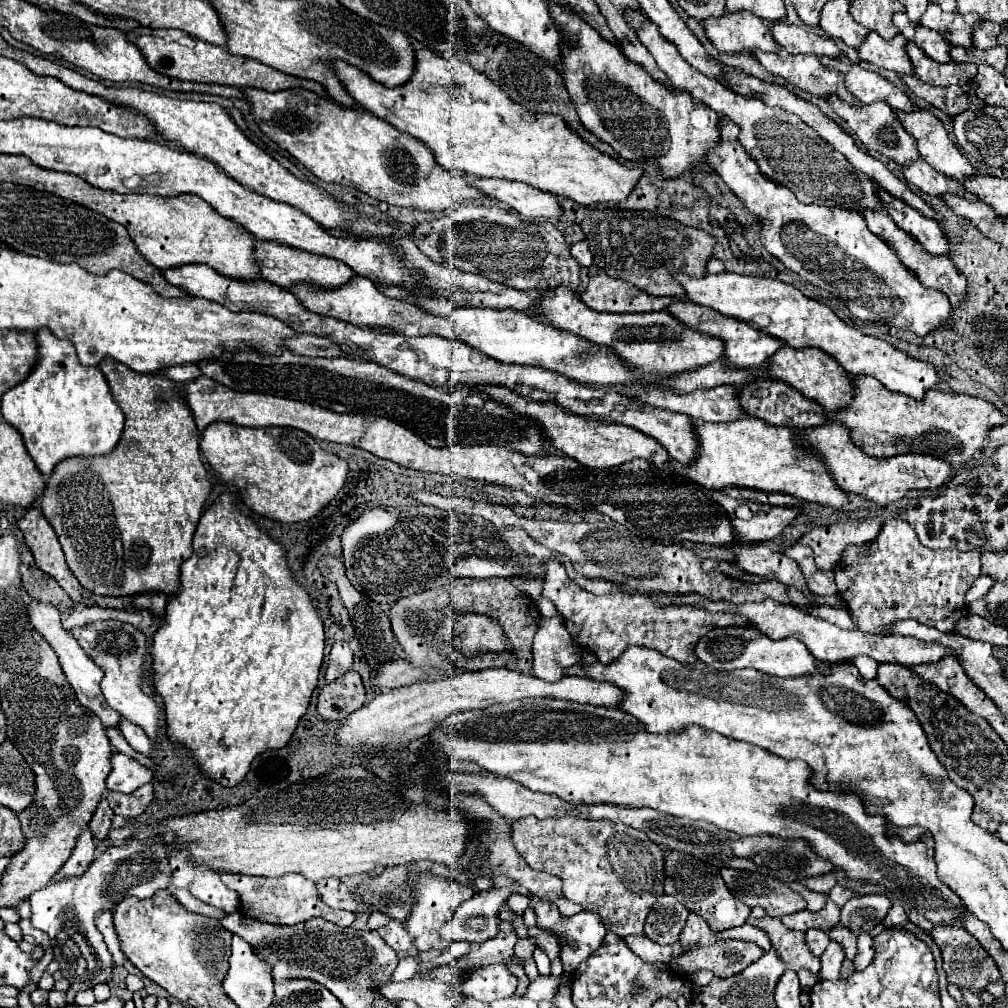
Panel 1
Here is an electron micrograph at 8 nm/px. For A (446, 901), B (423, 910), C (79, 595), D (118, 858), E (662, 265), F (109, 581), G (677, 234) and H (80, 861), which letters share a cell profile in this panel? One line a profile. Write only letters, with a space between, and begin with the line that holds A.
A B
C
D
E G
F
H

